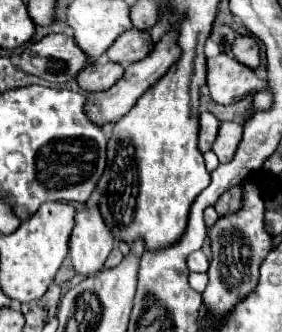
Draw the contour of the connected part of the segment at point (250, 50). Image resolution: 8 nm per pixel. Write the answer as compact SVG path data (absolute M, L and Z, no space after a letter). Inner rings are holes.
M239 36L231 44L231 52L237 62L245 64L247 68L257 68L261 58L259 58L259 44L251 36Z

